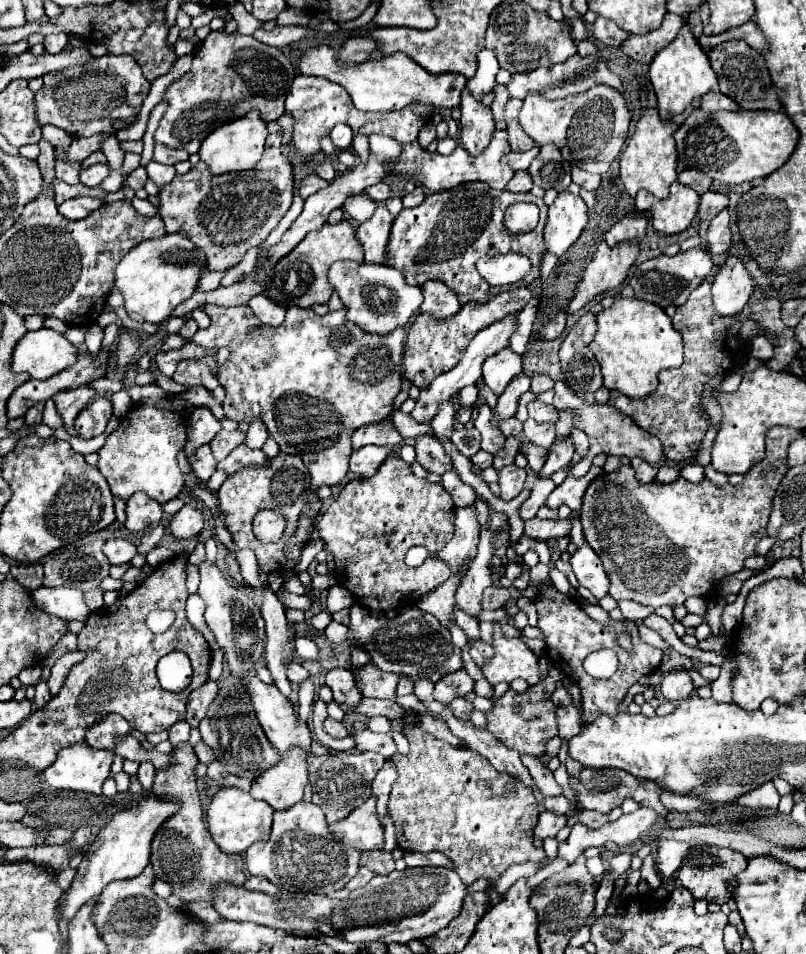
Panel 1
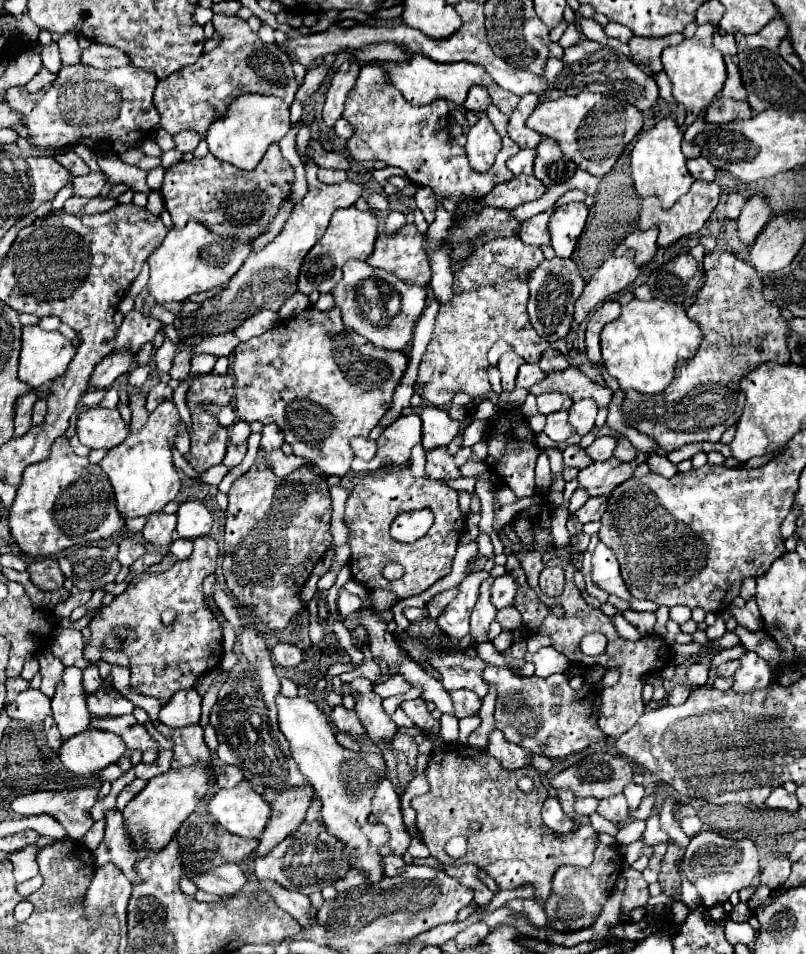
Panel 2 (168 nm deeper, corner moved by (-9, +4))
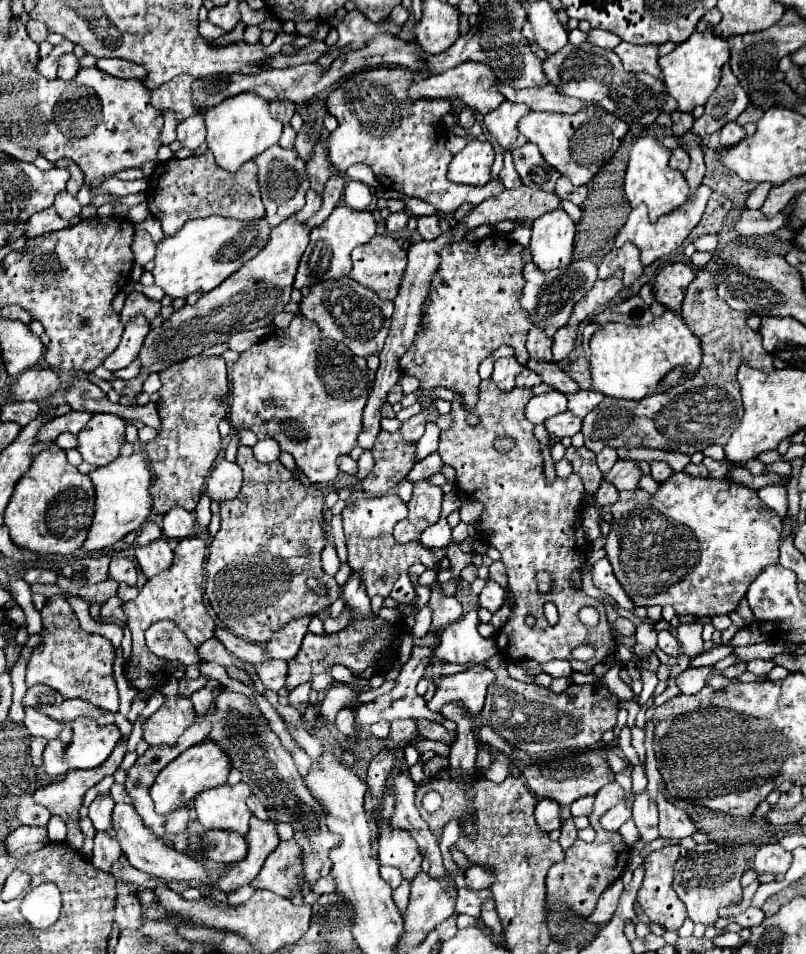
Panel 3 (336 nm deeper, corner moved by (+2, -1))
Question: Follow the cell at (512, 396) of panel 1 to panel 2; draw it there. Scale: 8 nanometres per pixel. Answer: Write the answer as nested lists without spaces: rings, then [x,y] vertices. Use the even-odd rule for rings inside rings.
[[[522,364],[520,370],[518,370],[518,380],[516,380],[516,386],[522,386],[522,388],[532,388],[536,382],[544,380],[546,374],[534,366],[534,364]]]

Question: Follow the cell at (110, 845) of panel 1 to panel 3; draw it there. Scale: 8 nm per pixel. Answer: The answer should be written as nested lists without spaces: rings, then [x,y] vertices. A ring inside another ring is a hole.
[[[203,741],[195,747],[191,747],[189,751],[181,753],[175,761],[171,761],[157,777],[155,783],[151,785],[149,793],[151,799],[155,803],[155,811],[159,815],[167,815],[175,809],[181,809],[185,805],[189,805],[199,793],[225,785],[227,783],[227,775],[229,775],[229,761],[225,757],[225,753],[221,753],[221,749],[217,749],[217,745]]]

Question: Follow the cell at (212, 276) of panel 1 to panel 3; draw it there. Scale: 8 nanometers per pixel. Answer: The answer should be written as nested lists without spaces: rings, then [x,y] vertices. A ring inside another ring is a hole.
[[[273,145],[267,151],[263,151],[255,161],[259,165],[259,185],[261,199],[265,205],[265,219],[269,227],[275,227],[289,215],[301,211],[305,205],[305,193],[309,189],[305,163],[297,157],[295,149],[281,149],[279,145]]]

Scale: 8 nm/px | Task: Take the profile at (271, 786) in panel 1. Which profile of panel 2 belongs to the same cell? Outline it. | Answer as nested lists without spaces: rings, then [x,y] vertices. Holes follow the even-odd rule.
[[[300,786],[294,790],[288,790],[284,794],[276,792],[274,788],[268,788],[262,796],[272,804],[272,820],[268,820],[268,828],[264,828],[260,836],[260,846],[254,850],[254,858],[266,856],[276,844],[280,844],[284,838],[292,836],[296,828],[302,824],[304,814],[312,800],[312,786],[308,788]]]

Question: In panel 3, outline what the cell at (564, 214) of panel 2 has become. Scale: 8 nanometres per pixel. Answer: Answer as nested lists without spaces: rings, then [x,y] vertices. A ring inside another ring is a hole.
[[[563,209],[549,211],[535,219],[531,231],[529,251],[539,269],[565,269],[571,263],[575,223]]]

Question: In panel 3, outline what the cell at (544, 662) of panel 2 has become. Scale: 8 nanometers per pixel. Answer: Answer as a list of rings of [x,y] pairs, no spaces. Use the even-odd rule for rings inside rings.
[[[551,659],[547,663],[541,663],[539,665],[545,673],[549,673],[551,677],[569,677],[571,675],[571,665],[569,661],[557,661],[557,659]]]

